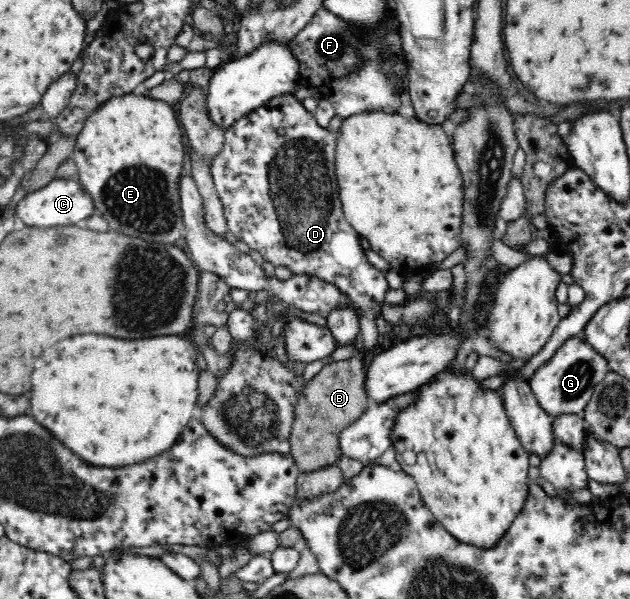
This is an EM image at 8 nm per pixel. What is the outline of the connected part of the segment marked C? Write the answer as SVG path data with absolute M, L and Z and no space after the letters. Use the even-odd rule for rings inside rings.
M57 178L47 185L28 192L17 204L16 215L27 226L45 228L65 225L77 225L93 215L93 198L84 190L83 184L76 179Z

